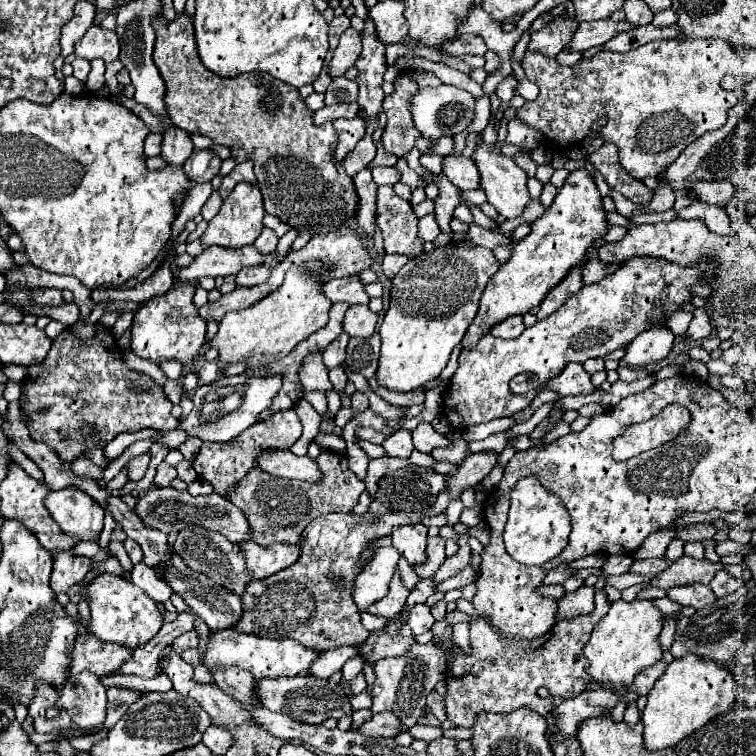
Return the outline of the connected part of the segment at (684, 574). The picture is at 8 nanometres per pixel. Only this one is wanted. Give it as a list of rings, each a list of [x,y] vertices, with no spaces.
[[[680,557],[674,565],[670,565],[666,571],[658,573],[650,585],[660,587],[660,589],[670,589],[670,587],[680,587],[680,585],[694,585],[694,583],[704,583],[708,585],[710,579],[722,571],[726,565],[724,563],[710,563],[708,559],[692,559],[692,557]]]

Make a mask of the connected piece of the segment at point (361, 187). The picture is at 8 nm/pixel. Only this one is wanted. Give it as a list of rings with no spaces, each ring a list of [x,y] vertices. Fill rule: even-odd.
[[[362,169],[354,177],[354,185],[356,185],[356,193],[358,193],[358,225],[370,237],[374,233],[378,185],[372,181],[372,173],[368,169]]]

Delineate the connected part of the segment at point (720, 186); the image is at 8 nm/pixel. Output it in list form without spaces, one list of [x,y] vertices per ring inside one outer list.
[[[706,181],[706,183],[696,183],[690,189],[700,201],[706,201],[710,205],[720,205],[726,207],[726,203],[734,195],[734,187],[730,181]]]

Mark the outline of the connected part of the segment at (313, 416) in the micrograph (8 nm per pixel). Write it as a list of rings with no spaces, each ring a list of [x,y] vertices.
[[[304,393],[299,399],[299,403],[295,406],[295,411],[299,416],[303,431],[301,437],[290,448],[290,451],[296,456],[307,455],[307,450],[310,443],[320,432],[321,416],[315,411],[315,409],[305,401]]]

